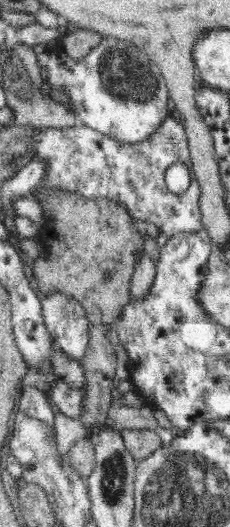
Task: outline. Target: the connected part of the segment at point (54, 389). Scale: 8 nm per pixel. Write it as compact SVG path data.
M56 379L49 389L52 403L59 407L59 411L66 417L79 420L83 418L84 399L87 397L87 387L78 391L70 387L63 379Z

